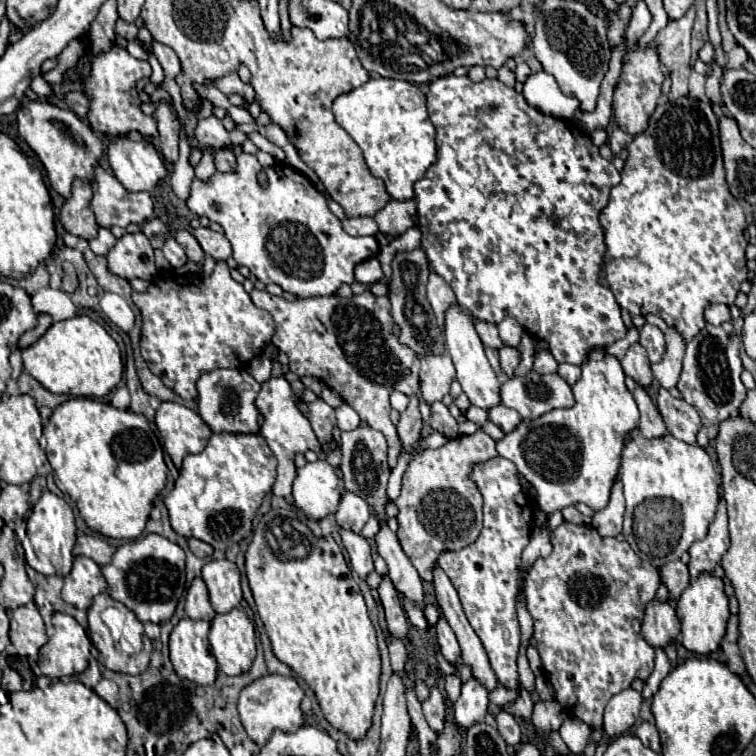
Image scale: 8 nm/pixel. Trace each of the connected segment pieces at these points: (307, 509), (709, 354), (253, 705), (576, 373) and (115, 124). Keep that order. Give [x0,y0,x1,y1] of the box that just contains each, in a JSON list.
[[292,460,340,520],[678,322,746,426],[238,674,304,746],[558,364,582,386],[86,46,158,137]]

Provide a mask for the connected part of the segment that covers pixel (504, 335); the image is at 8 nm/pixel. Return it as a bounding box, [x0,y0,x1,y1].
[498,318,524,348]

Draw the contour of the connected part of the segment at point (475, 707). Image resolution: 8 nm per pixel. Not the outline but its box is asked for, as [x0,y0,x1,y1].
[454,678,488,730]

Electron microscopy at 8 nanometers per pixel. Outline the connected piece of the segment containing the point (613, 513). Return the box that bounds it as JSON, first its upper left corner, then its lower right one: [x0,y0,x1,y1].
[592,480,624,538]

